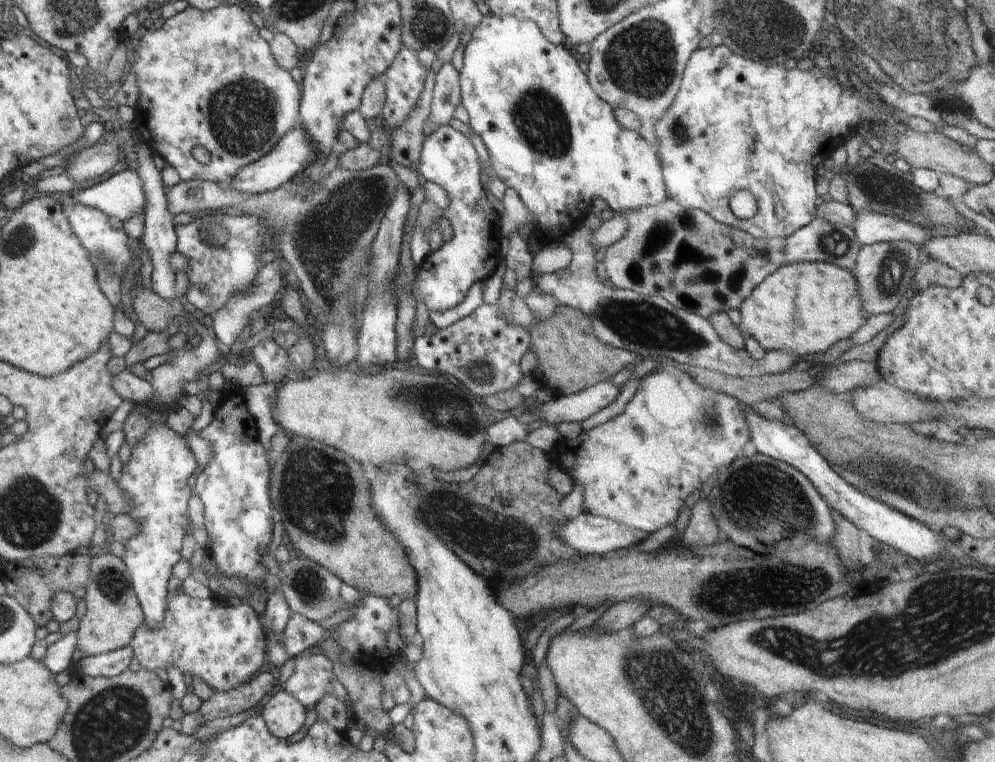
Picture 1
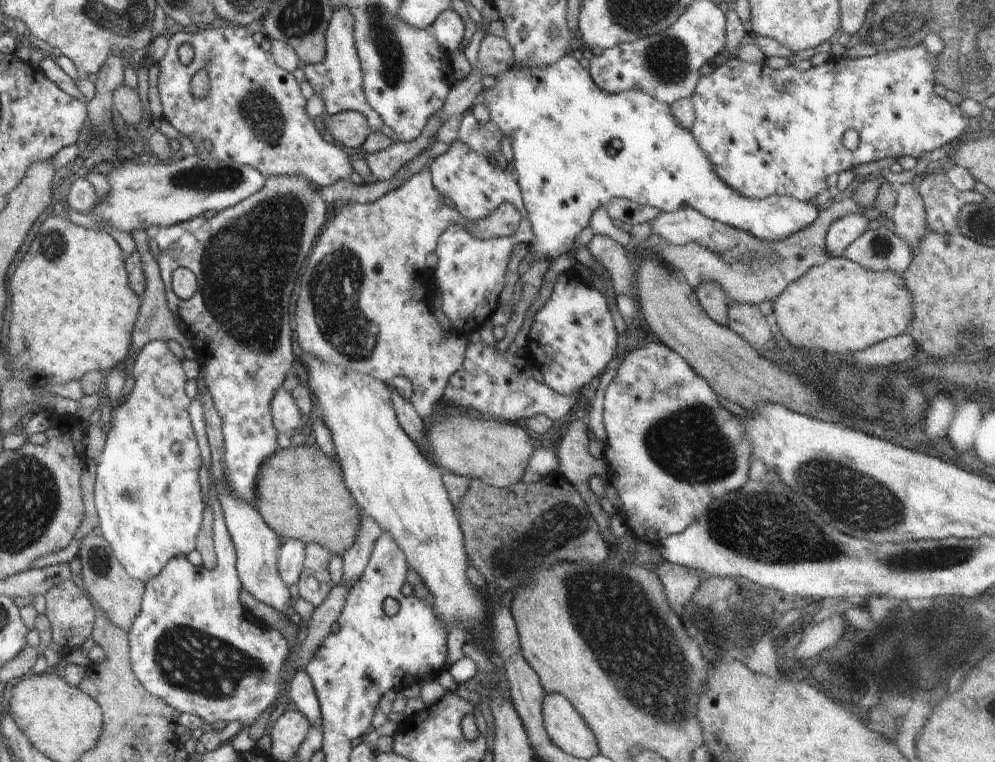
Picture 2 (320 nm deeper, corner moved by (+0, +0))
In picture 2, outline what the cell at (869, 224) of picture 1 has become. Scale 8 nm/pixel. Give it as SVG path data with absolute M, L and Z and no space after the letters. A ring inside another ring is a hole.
M846 215L836 219L825 236L826 254L828 257L842 257L853 240L856 240L867 229L869 220L860 215Z

